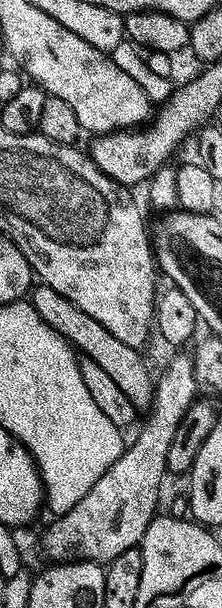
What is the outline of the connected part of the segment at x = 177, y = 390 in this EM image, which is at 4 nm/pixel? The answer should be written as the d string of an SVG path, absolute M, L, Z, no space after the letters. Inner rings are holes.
M184 351L177 357L172 357L168 361L168 366L164 369L164 374L159 375L155 382L155 393L153 395L150 410L147 412L148 419L139 426L140 434L136 438L131 438L130 444L125 448L123 455L116 460L114 467L70 507L70 511L59 514L48 525L48 530L44 533L44 553L52 563L71 563L74 561L94 561L97 563L107 563L118 559L122 551L130 551L137 548L146 535L146 527L150 527L153 517L157 516L156 504L160 501L160 484L168 473L166 463L166 451L170 451L170 443L174 439L174 431L178 431L178 423L182 423L182 415L191 407L192 402L197 400L198 390L194 379L194 363L191 356Z

